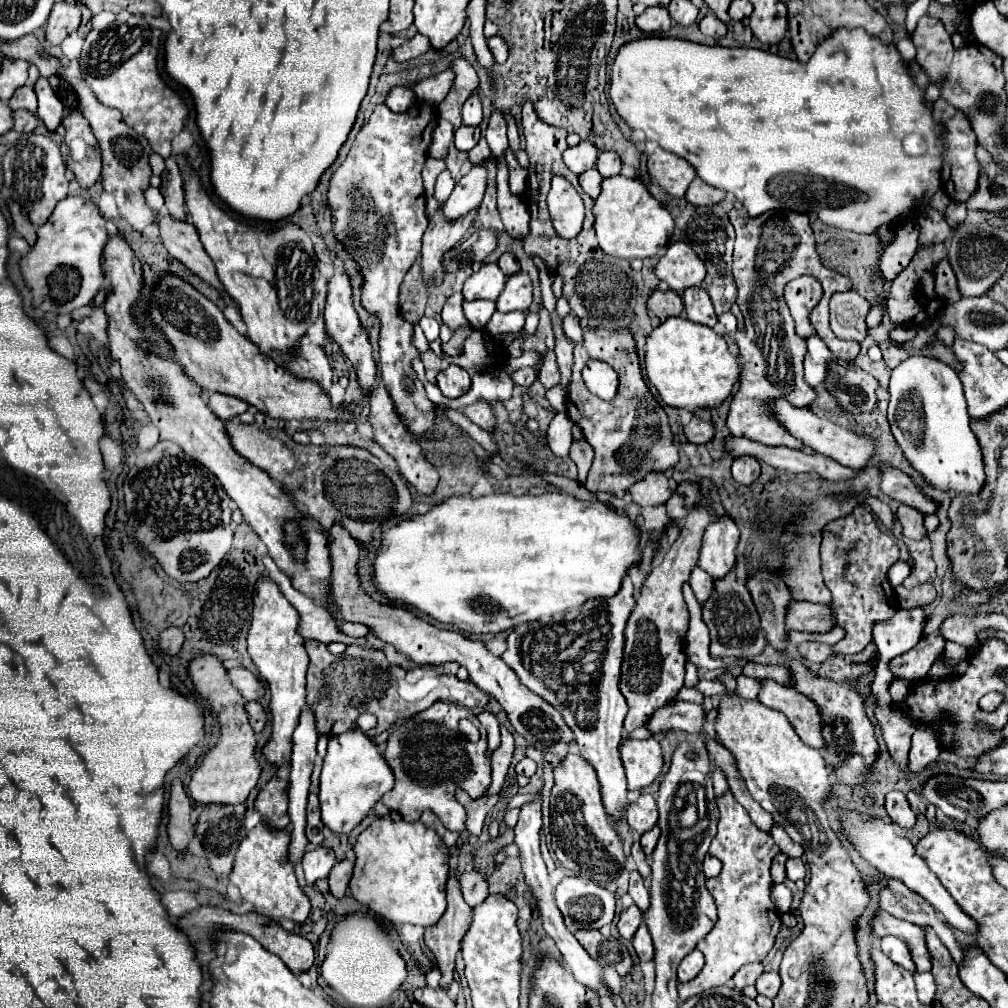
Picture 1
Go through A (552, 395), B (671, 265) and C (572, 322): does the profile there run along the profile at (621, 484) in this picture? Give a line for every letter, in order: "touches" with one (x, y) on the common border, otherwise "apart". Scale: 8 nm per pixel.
A: touches (565, 401)
B: apart
C: touches (581, 338)

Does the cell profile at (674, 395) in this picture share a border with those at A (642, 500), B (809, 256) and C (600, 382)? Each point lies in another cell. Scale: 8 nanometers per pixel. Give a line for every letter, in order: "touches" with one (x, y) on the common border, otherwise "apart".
A: apart
B: touches (740, 370)
C: apart

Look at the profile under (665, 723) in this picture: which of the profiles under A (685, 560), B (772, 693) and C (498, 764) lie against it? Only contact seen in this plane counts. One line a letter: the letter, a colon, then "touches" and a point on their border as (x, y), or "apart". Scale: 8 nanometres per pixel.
A: touches (654, 713)
B: apart
C: apart

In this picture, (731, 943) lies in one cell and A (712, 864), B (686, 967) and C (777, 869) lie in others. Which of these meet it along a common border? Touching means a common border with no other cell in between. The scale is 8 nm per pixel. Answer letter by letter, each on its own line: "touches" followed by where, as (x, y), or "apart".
A: touches (719, 861)
B: touches (701, 968)
C: touches (770, 867)

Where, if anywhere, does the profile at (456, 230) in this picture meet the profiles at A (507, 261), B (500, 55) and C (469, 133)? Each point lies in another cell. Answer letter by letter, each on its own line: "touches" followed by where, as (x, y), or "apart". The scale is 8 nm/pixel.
A: apart
B: apart
C: apart

